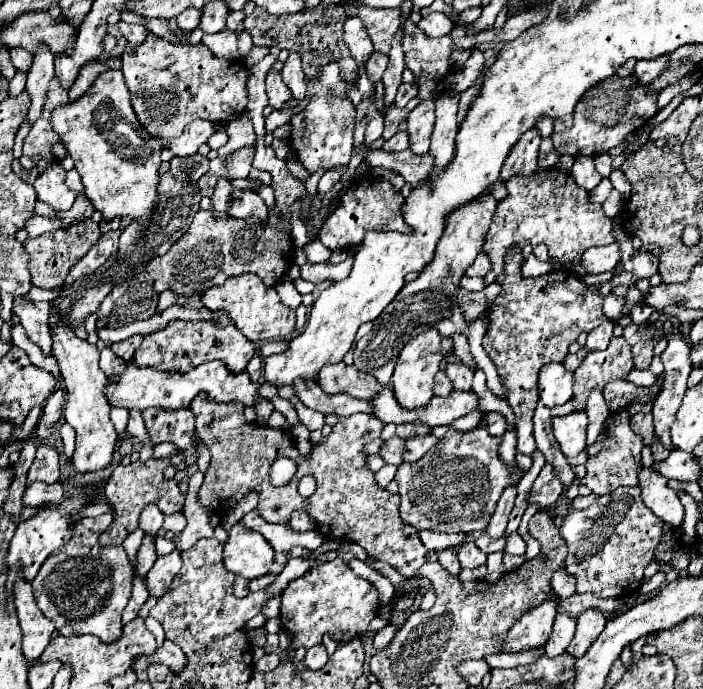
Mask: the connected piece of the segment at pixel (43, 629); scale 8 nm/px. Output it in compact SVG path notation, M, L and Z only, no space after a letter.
M18 572L18 578L14 582L14 604L16 604L20 628L24 632L22 652L28 662L34 662L50 644L50 634L54 632L54 624L46 620L46 616L42 616L40 608L36 606L30 582L24 580L22 572Z

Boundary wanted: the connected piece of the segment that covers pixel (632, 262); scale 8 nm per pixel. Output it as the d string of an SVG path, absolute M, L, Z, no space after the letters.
M630 246L622 248L622 264L626 272L632 272L638 278L650 278L658 270L658 258L652 254L630 254Z

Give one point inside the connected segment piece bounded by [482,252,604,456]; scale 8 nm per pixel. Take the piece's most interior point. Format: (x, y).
(534, 320)

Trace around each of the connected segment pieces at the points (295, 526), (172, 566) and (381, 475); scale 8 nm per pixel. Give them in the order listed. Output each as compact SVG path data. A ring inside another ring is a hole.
M294 512L294 516L290 518L290 528L296 532L308 532L314 528L312 520L306 516L306 512Z
M178 550L170 552L166 556L158 556L154 566L146 574L146 588L148 588L150 596L162 598L170 590L172 580L178 574L180 566L182 566L182 560L180 560L180 552Z
M384 466L384 468L380 468L376 474L374 474L374 480L376 480L376 484L380 486L380 488L386 488L386 484L394 478L394 474L396 474L396 466Z

